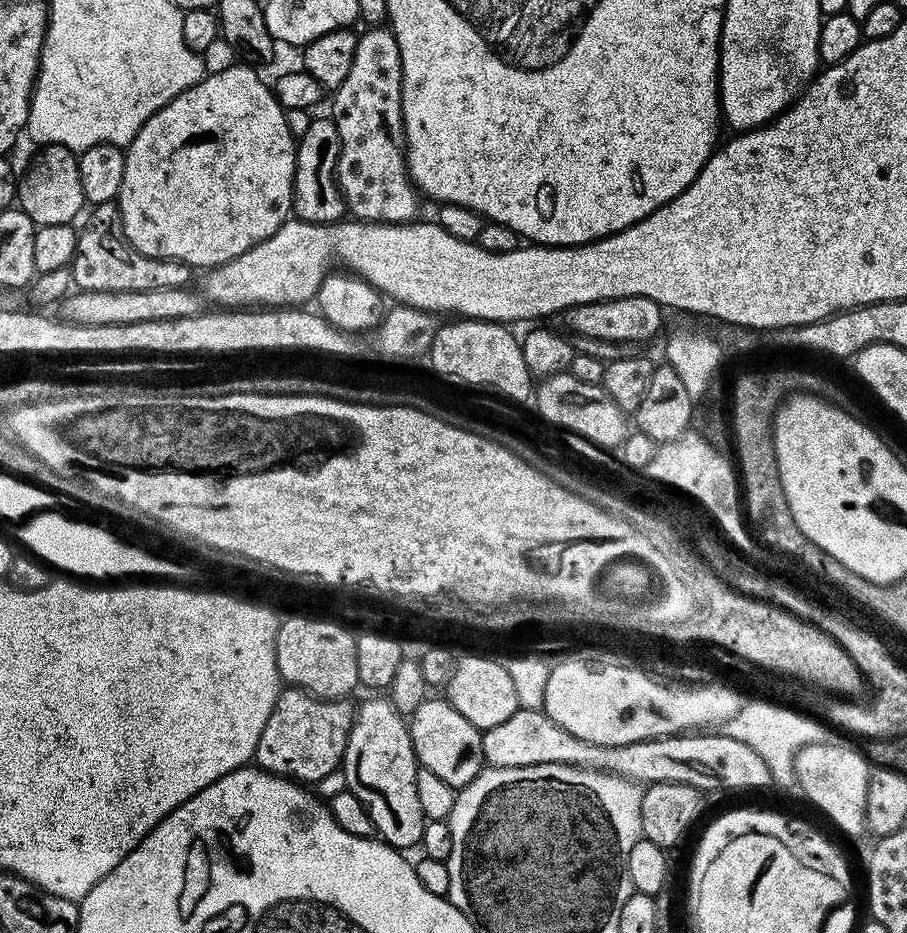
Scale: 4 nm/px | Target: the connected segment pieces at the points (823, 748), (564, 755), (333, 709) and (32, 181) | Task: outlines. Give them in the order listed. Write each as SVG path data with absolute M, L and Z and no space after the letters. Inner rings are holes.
M821 742L803 748L796 756L795 783L816 808L821 808L838 827L856 836L865 831L866 802L868 801L868 777L870 764L863 751L855 752L844 744Z
M517 708L506 722L498 722L498 726L483 729L482 750L485 765L493 768L509 768L510 766L530 766L531 764L573 764L575 768L592 768L595 772L612 772L616 776L625 776L641 786L649 784L685 784L709 794L715 788L764 788L773 783L770 770L762 758L746 742L738 742L738 738L730 738L716 730L696 730L691 734L679 736L659 736L657 740L639 740L633 744L606 746L594 742L583 741L582 738L570 734L562 726L556 725L543 710Z
M291 686L285 687L281 691L280 697L274 702L274 710L270 710L270 718L266 718L266 730L262 730L262 738L258 738L258 746L256 747L256 755L254 757L255 767L261 768L263 772L269 772L275 776L286 776L297 782L308 782L304 780L324 780L332 771L341 767L344 759L344 751L346 750L346 742L348 735L352 729L352 721L354 719L353 705L348 705L347 699L341 698L339 700L322 700L318 696L311 696L309 692L304 692L300 688L293 688Z
M61 144L47 145L41 152L44 153L29 166L28 173L19 181L18 206L37 226L72 224L75 216L86 208L82 178L78 178L77 153Z

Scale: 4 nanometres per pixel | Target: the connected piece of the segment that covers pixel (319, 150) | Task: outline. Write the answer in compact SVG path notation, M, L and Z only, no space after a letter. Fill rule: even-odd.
M314 118L306 129L306 134L299 137L296 145L296 173L294 174L294 186L292 187L292 212L295 219L305 220L311 224L335 224L346 216L344 195L336 181L336 167L340 157L340 139L338 138L338 126L331 118Z

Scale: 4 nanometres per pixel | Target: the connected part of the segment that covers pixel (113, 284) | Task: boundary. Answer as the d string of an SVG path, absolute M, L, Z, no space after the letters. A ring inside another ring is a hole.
M119 203L98 204L91 211L87 213L88 221L79 225L76 253L70 265L72 283L79 291L150 291L183 288L189 283L187 280L194 275L192 265L177 260L156 260L153 256L143 256L129 242L122 226Z

